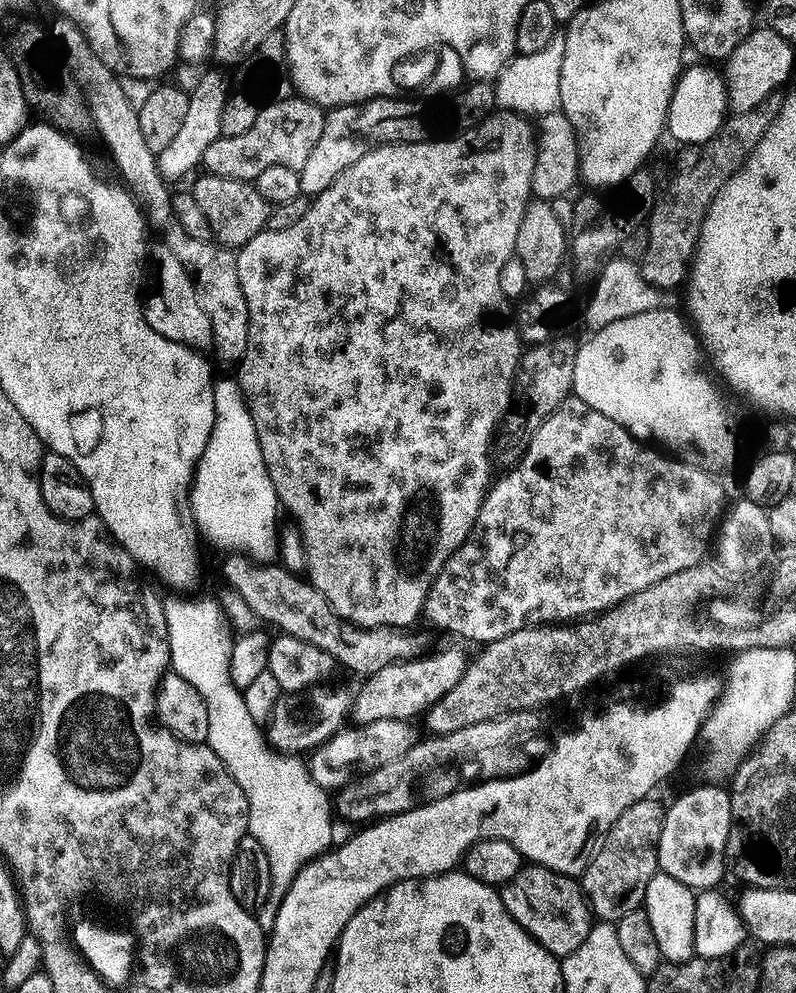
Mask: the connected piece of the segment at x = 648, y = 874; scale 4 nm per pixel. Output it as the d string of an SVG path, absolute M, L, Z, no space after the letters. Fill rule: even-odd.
M651 799L636 800L630 810L621 814L618 822L612 824L612 829L604 833L588 868L582 873L584 899L588 901L588 907L592 909L593 917L597 921L615 922L626 914L637 911L644 903L647 886L658 871L658 842L666 811L663 803L660 805L658 801Z

